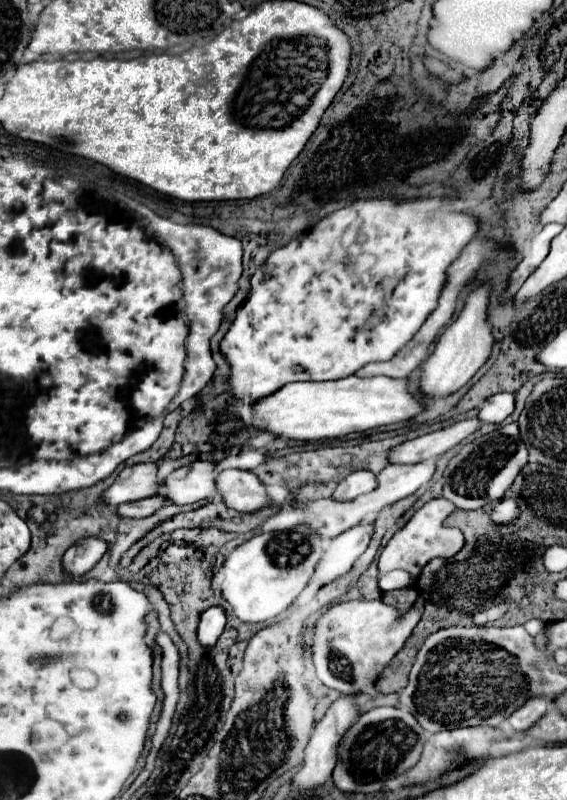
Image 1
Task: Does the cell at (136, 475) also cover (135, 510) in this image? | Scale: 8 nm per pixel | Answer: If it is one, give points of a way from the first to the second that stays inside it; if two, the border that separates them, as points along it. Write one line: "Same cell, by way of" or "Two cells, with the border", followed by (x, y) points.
Two cells, with the border (117, 506), (121, 505), (122, 503), (139, 501), (140, 499), (145, 499), (146, 497), (151, 497), (157, 494)

